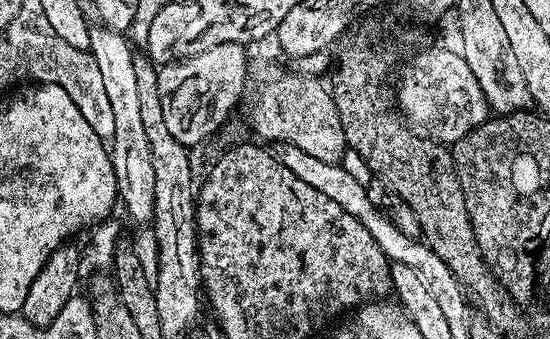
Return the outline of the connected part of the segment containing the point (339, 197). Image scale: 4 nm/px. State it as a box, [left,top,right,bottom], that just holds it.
[276,142,431,264]

